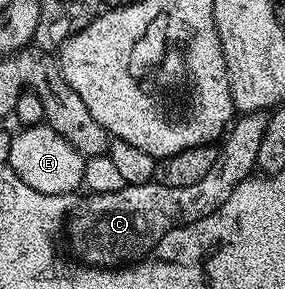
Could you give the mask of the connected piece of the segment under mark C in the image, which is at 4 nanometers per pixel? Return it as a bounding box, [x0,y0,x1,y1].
[66,111,267,269]

